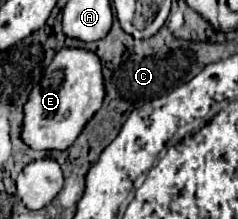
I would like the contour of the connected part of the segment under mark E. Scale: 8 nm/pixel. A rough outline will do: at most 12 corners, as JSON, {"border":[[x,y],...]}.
{"border":[[60,48],[24,104],[32,150],[74,144],[100,110],[100,58]]}

